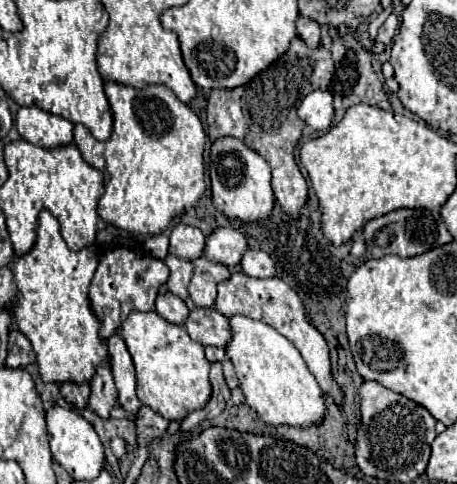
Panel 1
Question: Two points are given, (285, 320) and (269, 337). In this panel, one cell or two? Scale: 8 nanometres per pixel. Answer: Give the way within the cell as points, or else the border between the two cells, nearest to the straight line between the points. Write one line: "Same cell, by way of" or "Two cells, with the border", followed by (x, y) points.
Two cells, with the border (251, 317), (252, 319), (263, 321), (270, 327), (274, 327), (280, 335), (291, 341), (297, 349)

